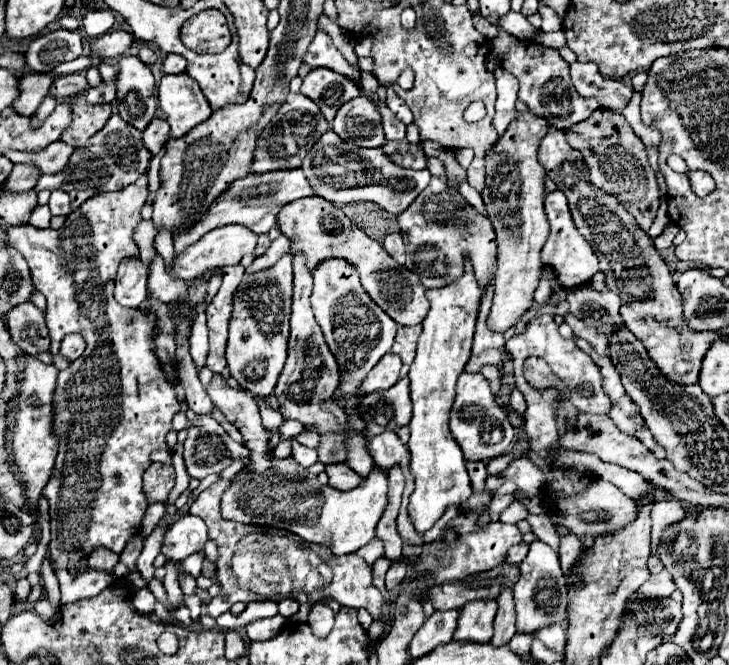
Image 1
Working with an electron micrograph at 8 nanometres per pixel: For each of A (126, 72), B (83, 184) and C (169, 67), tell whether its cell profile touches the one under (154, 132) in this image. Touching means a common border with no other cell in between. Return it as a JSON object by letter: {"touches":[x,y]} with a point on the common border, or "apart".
{"A":{"touches":[149,123]},"B":{"touches":[144,144]},"C":"apart"}

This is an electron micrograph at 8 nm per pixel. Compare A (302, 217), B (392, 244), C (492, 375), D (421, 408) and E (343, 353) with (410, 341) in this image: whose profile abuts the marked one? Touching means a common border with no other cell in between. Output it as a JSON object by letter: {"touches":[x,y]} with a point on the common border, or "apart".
{"A":{"touches":[409,325]},"B":"apart","C":"apart","D":{"touches":[416,345]},"E":{"touches":[394,338]}}

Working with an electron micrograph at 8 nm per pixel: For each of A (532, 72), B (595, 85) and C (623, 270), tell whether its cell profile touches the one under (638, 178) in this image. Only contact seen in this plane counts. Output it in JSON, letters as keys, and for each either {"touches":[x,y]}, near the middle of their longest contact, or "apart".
{"A":{"touches":[583,119]},"B":{"touches":[609,109]},"C":{"touches":[601,187]}}

